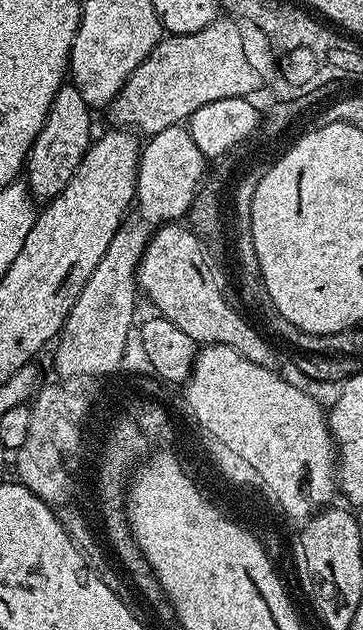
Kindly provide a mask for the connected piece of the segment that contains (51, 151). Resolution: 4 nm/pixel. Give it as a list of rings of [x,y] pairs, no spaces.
[[[63,84],[55,92],[55,100],[47,112],[47,120],[39,136],[35,136],[33,146],[29,149],[29,157],[25,160],[23,178],[34,199],[48,200],[59,196],[63,188],[67,188],[71,176],[75,176],[75,168],[79,168],[94,137],[93,118],[89,114],[92,114],[91,108],[85,103],[83,96],[79,96],[79,88]]]

